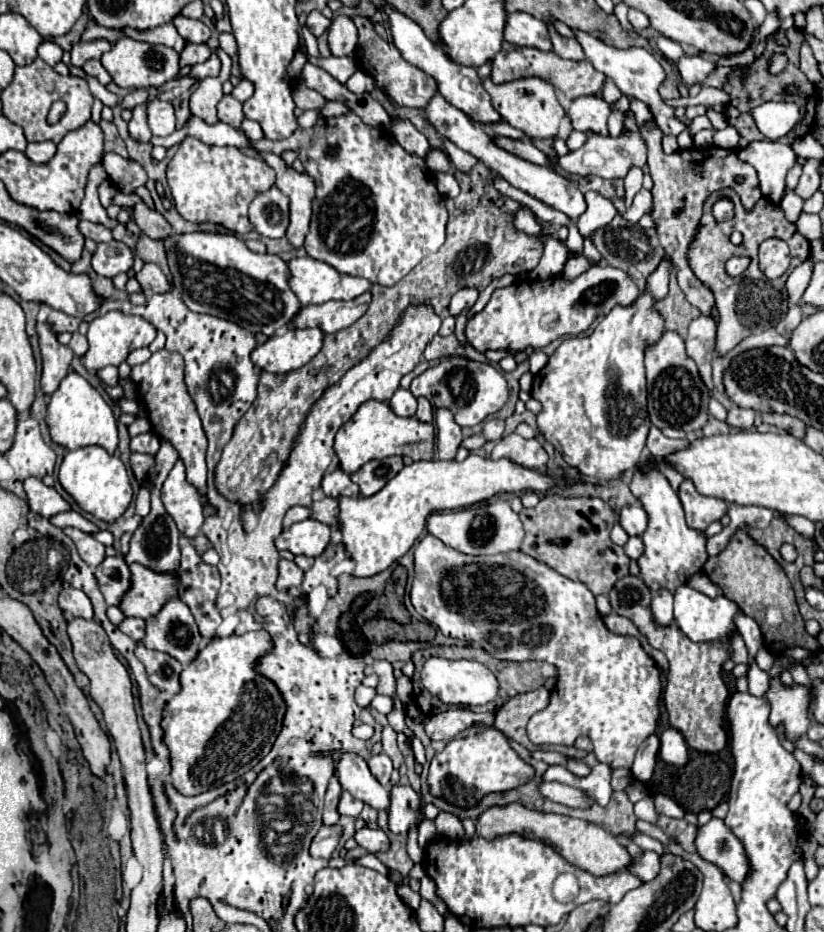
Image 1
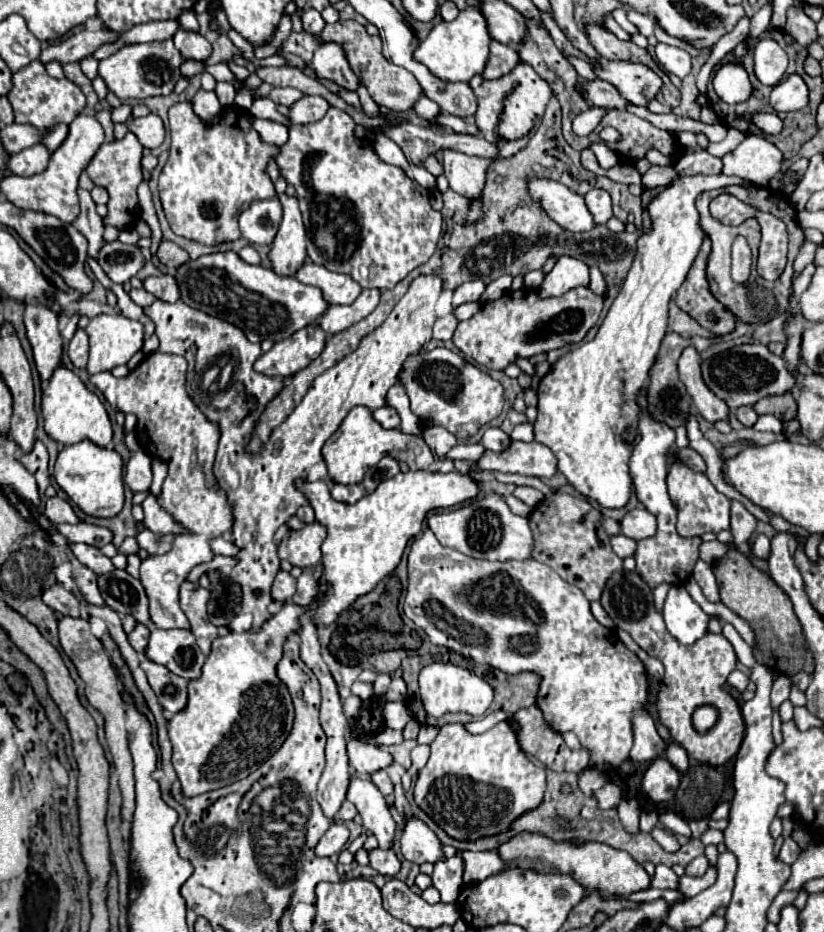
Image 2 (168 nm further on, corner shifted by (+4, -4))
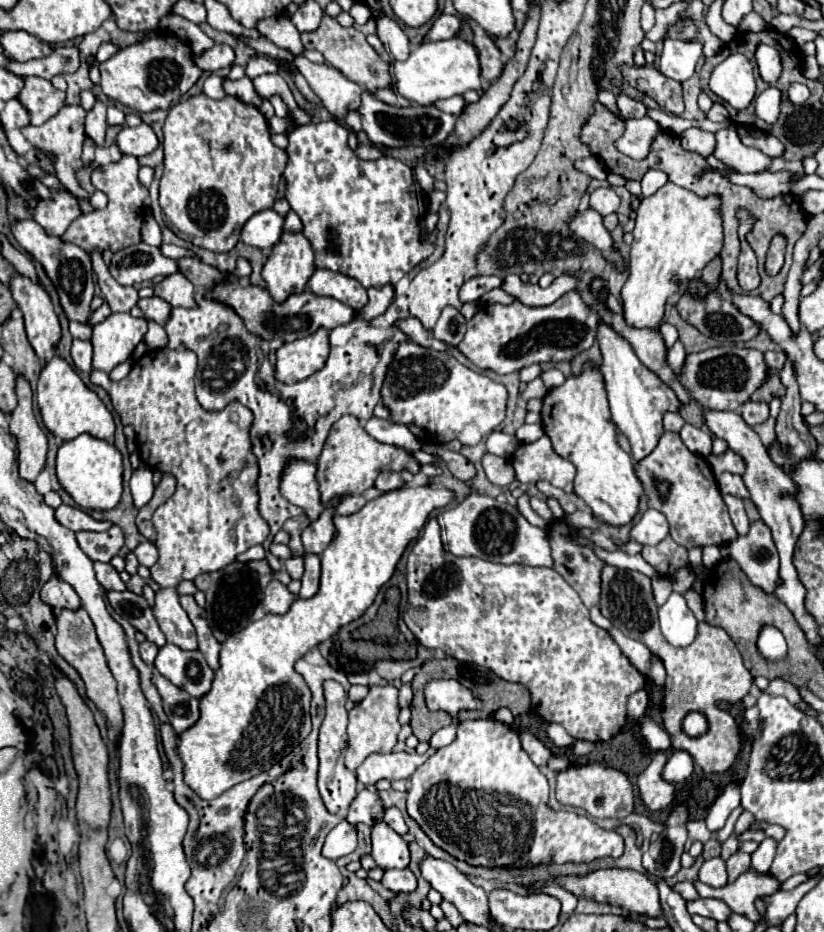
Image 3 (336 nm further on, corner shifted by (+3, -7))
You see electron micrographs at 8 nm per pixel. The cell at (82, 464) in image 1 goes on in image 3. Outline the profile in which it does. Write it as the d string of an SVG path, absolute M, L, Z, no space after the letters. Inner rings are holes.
M81 434L59 446L57 452L57 478L71 498L89 510L111 510L117 506L123 492L123 464L121 452L91 434Z

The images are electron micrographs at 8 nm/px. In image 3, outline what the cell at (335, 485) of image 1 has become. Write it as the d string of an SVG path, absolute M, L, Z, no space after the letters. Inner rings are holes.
M351 494L351 496L343 496L343 498L341 498L341 502L339 502L339 506L335 508L335 512L337 512L339 516L349 516L349 514L355 514L357 510L361 510L363 506L365 506L365 498Z

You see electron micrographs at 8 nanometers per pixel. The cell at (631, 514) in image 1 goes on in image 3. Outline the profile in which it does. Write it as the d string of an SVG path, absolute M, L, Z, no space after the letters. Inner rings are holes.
M649 508L641 520L631 528L631 538L639 544L659 544L665 536L669 534L669 522L667 518L655 510L655 508Z

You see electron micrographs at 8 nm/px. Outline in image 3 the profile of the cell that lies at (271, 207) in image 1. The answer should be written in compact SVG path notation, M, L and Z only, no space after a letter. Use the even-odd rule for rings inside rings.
M275 210L257 212L243 226L241 240L263 252L269 252L279 242L279 236L283 234L283 222L285 222L283 216L279 216Z

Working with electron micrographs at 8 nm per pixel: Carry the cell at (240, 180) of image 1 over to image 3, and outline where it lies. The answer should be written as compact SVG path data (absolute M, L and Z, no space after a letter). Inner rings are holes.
M197 94L171 106L163 124L165 172L159 182L159 204L163 208L165 226L185 242L213 252L229 252L237 242L245 222L267 208L273 208L277 186L287 164L287 152L271 142L267 118L251 104L243 104L235 96L211 100Z

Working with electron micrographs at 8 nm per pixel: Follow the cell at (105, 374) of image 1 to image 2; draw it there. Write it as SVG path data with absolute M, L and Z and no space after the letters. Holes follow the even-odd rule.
M150 353L144 361L130 371L130 375L116 379L112 373L96 373L90 381L104 393L106 401L124 413L138 417L136 435L142 449L168 463L168 477L162 485L158 503L180 521L190 533L182 533L174 539L172 551L166 555L148 557L140 567L140 583L146 589L150 601L150 619L160 629L188 629L188 619L178 603L178 587L188 577L194 565L210 561L214 557L208 539L230 531L232 511L226 503L226 493L218 487L212 475L214 453L218 447L218 425L210 423L204 413L192 403L186 393L186 359L180 355Z

